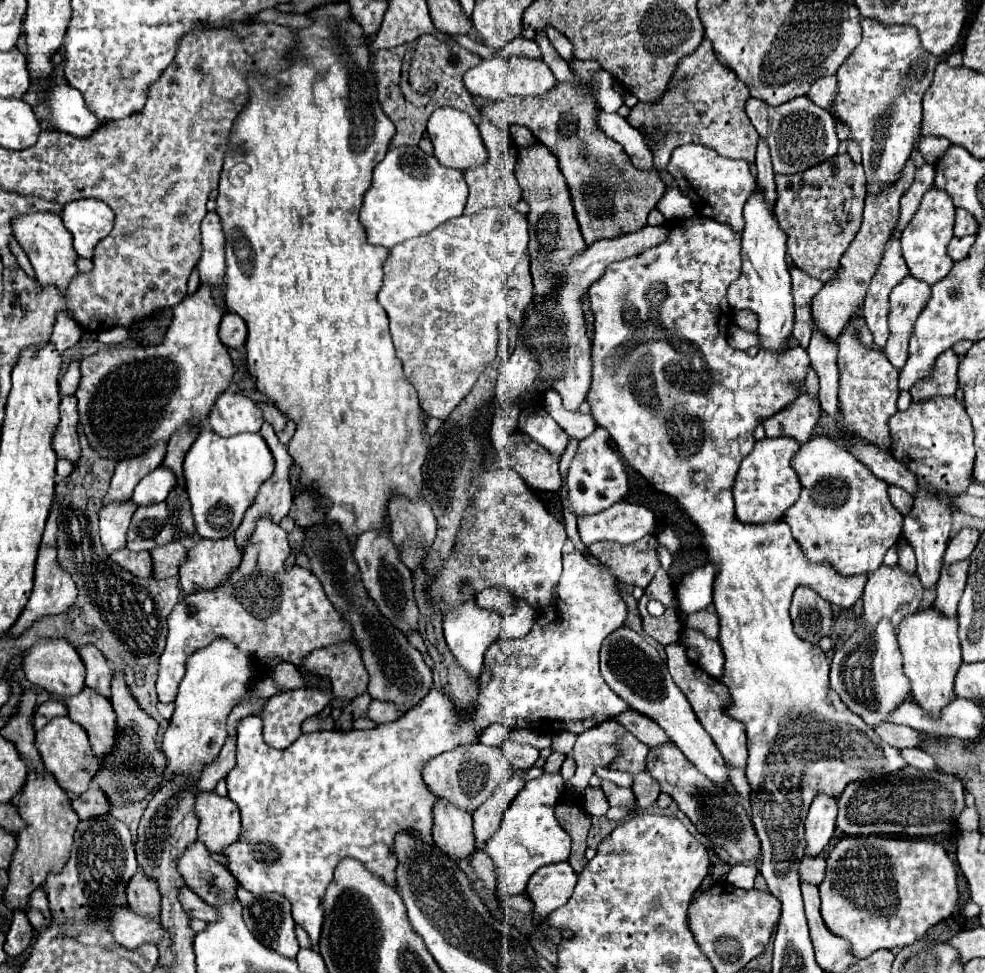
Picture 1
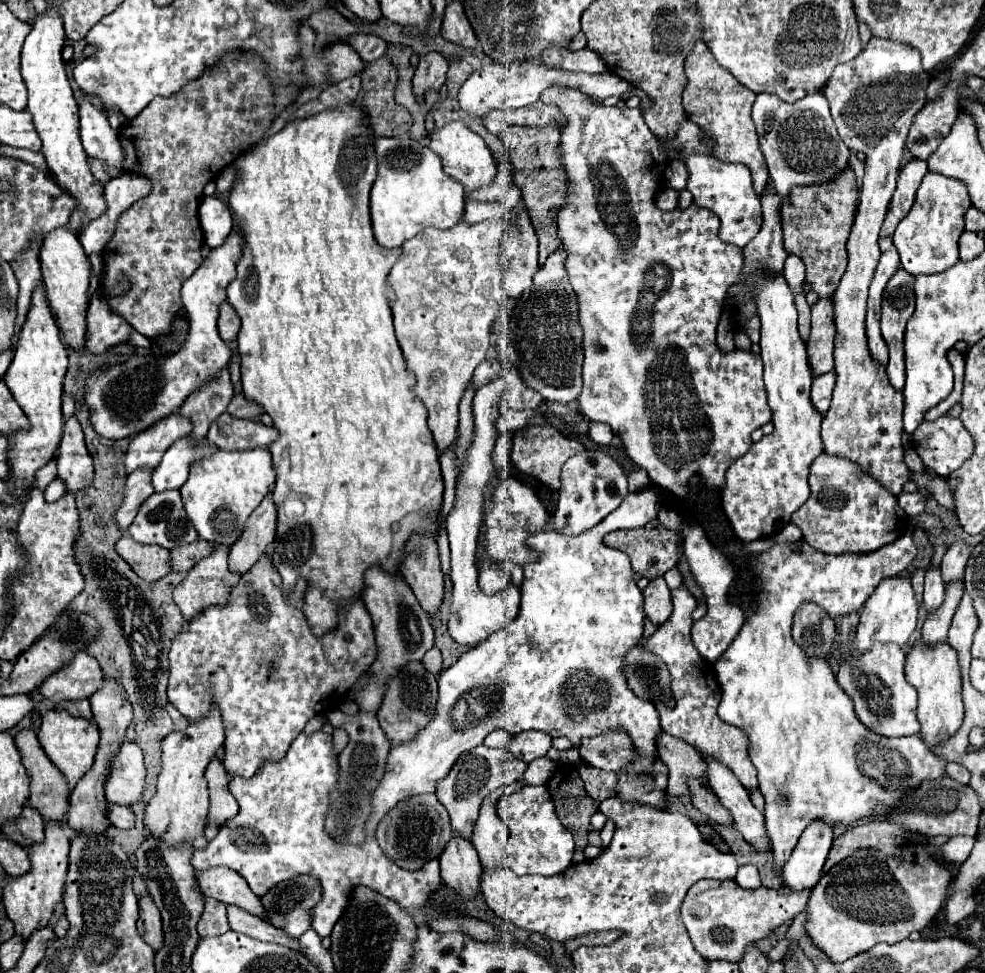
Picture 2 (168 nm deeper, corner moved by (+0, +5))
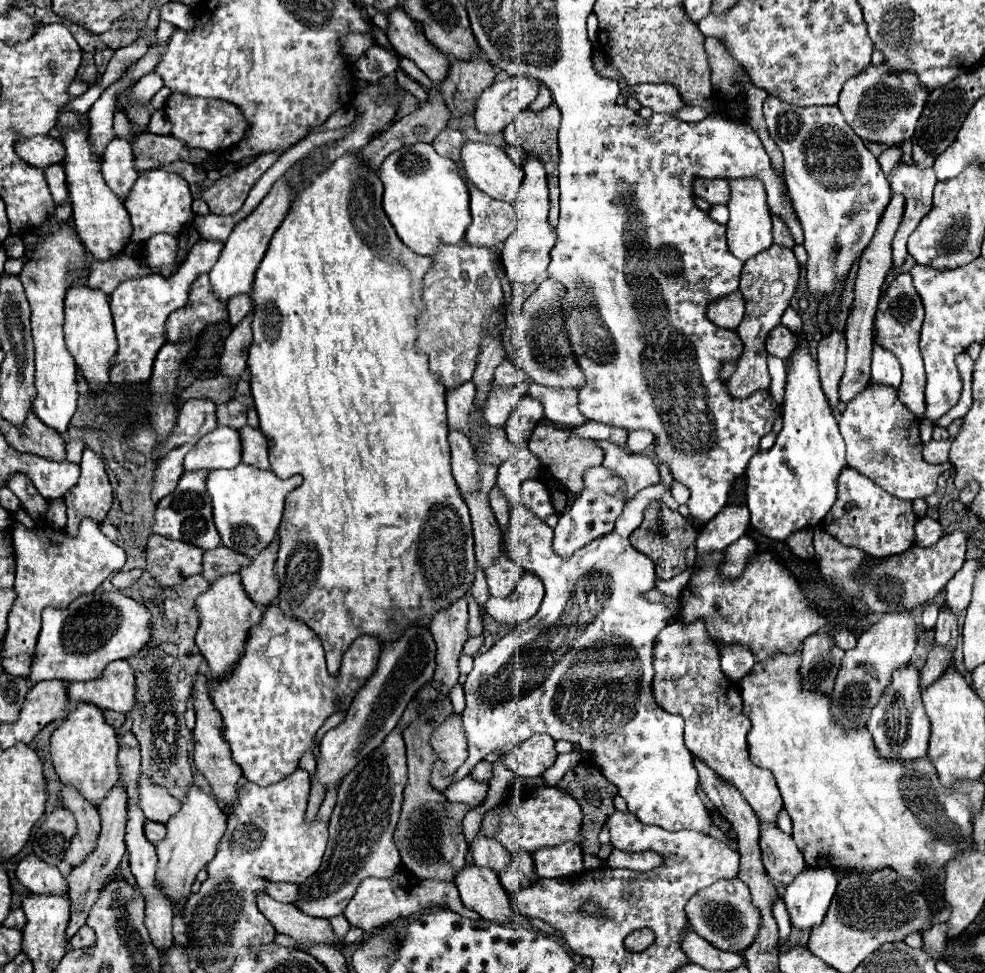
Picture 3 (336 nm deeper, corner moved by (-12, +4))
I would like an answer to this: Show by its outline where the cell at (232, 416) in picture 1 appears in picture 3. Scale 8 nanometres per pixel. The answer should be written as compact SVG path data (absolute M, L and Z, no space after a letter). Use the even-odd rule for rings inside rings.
M245 426L239 430L243 438L243 462L251 464L259 470L271 470L269 466L269 438L259 430Z

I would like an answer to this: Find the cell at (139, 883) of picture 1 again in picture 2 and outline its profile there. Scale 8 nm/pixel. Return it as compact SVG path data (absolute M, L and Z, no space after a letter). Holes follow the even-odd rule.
M149 895L139 897L139 921L137 929L141 937L157 951L163 945L163 931L161 931L161 913L155 907L153 899Z

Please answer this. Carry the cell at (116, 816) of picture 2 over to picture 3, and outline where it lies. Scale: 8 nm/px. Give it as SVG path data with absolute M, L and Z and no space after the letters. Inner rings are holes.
M147 822L147 824L145 824L145 836L147 836L153 844L157 844L157 842L163 840L163 836L165 836L165 826L163 826L163 824L157 824L157 822Z

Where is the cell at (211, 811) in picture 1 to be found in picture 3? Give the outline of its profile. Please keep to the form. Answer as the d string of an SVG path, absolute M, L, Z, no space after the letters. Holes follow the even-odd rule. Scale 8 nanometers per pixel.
M197 674L193 684L193 706L197 714L193 740L195 740L195 766L209 782L213 794L223 800L225 804L233 804L237 800L237 780L241 778L239 766L231 760L231 750L227 748L227 740L223 740L223 722L219 720L219 712L215 712L215 706L211 704L211 698L207 696L207 676Z

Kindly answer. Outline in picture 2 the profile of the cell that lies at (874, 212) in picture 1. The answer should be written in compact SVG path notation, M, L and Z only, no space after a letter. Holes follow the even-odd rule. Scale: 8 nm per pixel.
M817 299L817 303L811 307L811 337L807 343L813 375L833 369L833 339L835 317L831 315L831 299Z

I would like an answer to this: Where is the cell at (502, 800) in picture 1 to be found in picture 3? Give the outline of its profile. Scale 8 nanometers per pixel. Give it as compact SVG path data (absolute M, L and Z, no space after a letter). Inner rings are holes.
M513 852L511 862L505 868L503 874L499 874L499 880L509 896L515 896L521 888L527 888L539 880L535 874L535 862L527 852Z

